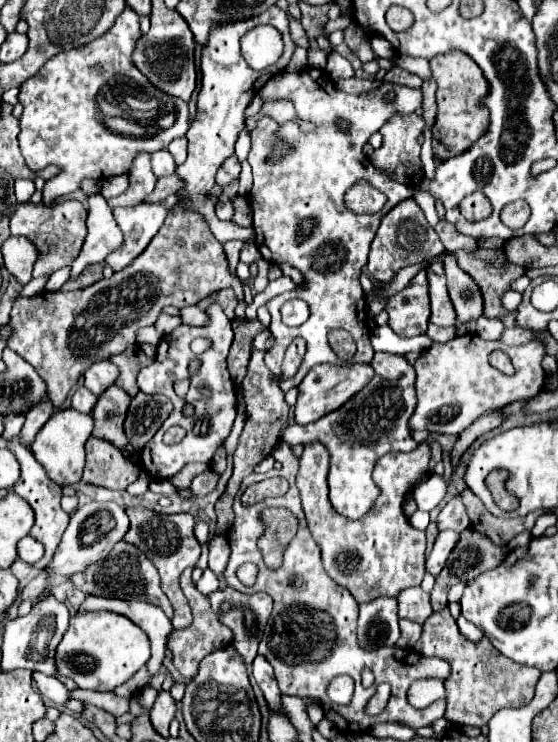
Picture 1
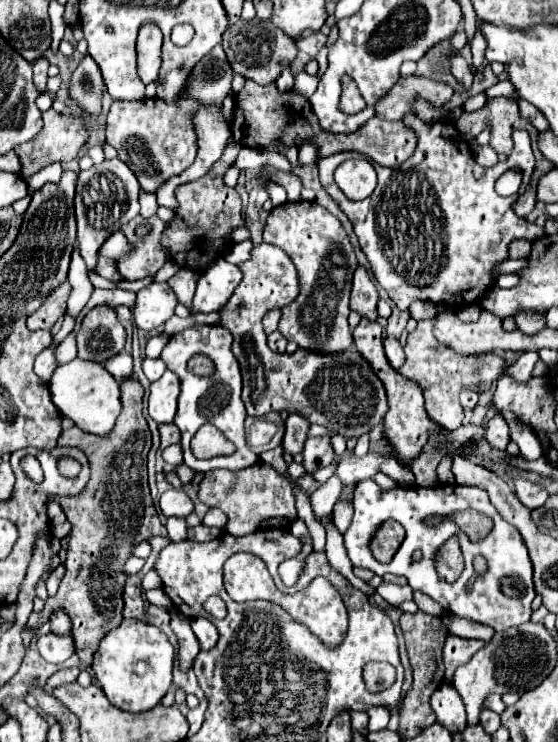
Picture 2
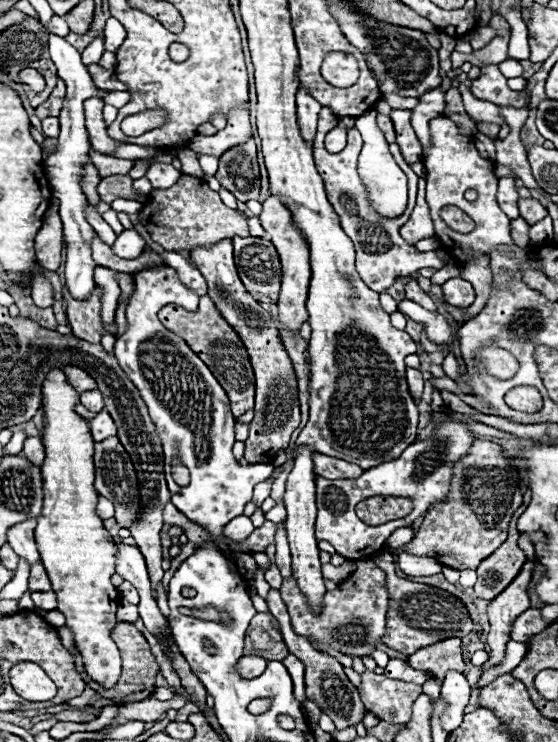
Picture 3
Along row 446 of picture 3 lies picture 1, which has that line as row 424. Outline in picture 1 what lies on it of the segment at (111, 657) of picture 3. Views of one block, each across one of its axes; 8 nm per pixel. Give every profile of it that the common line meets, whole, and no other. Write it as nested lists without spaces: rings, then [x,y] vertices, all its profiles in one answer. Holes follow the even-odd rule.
[[[74,408],[60,410],[50,416],[50,420],[44,424],[44,428],[38,432],[32,448],[34,458],[42,464],[50,480],[54,480],[60,486],[76,484],[82,478],[82,468],[84,468],[84,444],[90,438],[94,428],[94,420],[90,414],[82,414]]]

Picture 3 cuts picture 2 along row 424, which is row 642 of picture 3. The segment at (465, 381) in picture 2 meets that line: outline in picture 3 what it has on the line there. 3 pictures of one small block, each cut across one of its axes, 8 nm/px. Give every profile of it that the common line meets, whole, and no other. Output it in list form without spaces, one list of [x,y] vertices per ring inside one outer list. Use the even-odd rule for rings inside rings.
[[[450,638],[424,646],[410,656],[408,664],[416,670],[430,670],[430,674],[436,678],[444,678],[448,670],[462,672],[464,662],[460,654],[460,638]]]

